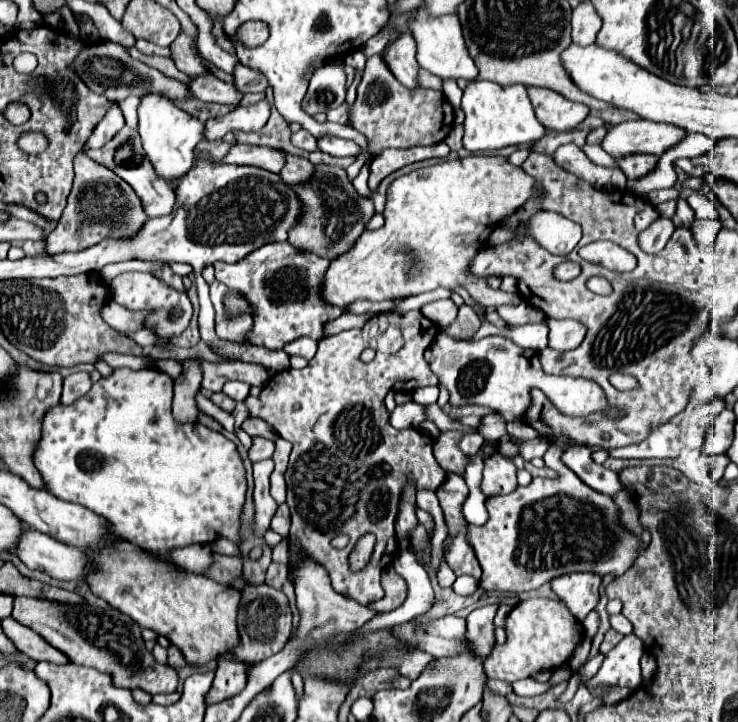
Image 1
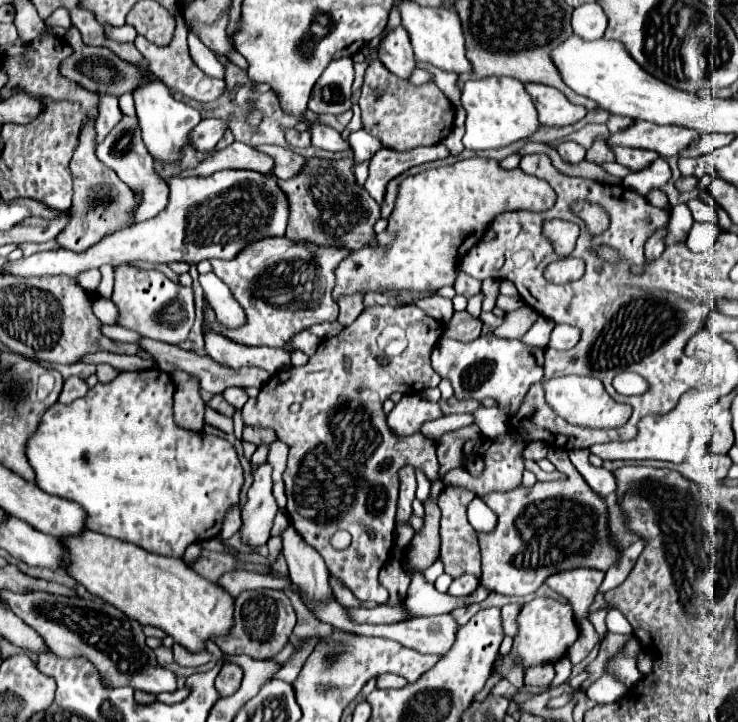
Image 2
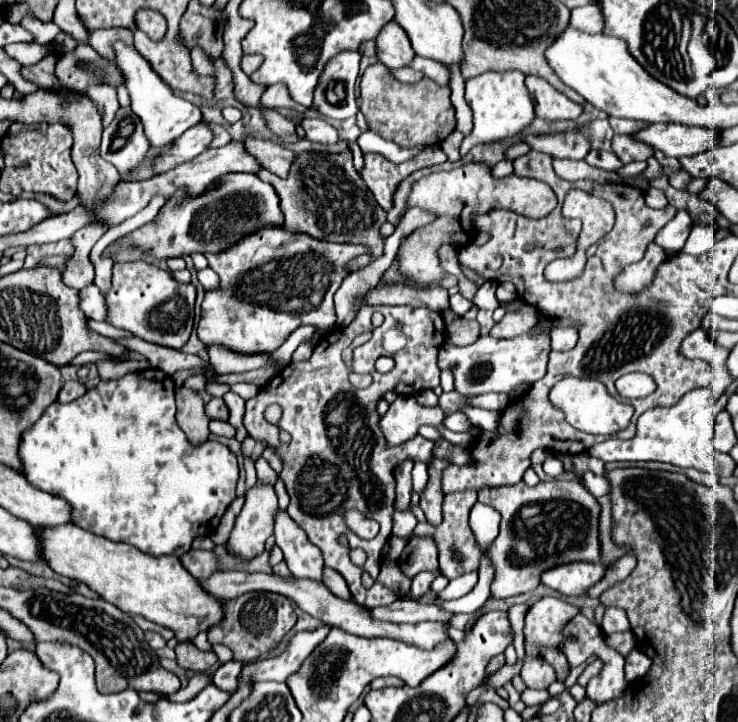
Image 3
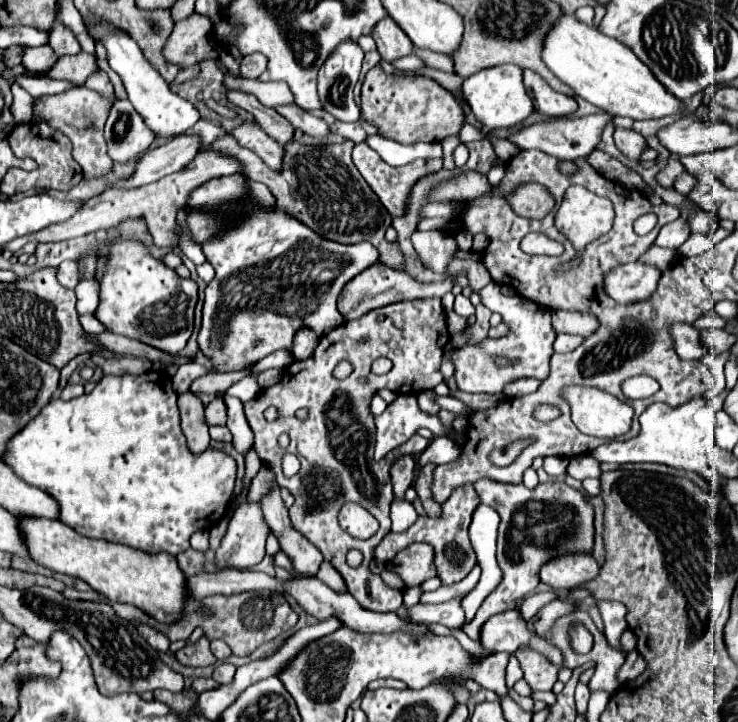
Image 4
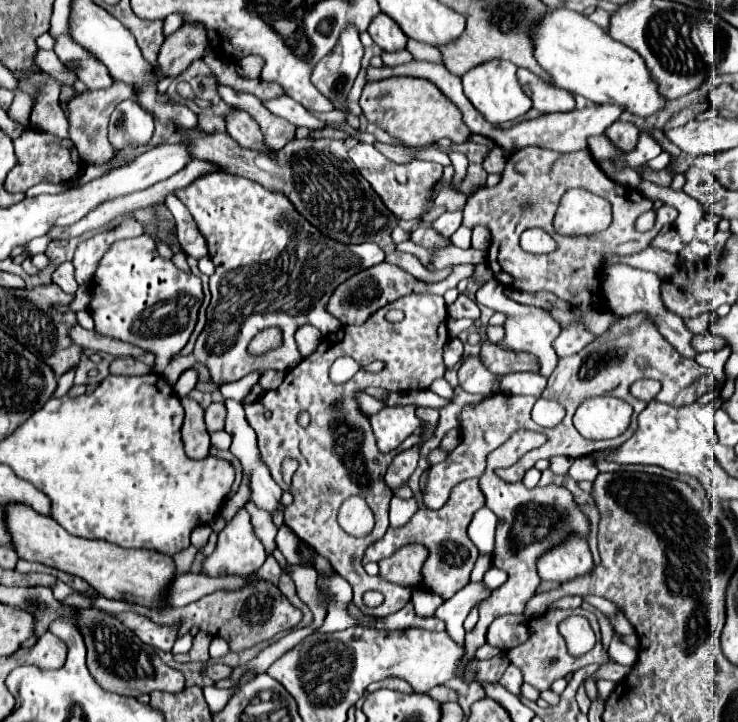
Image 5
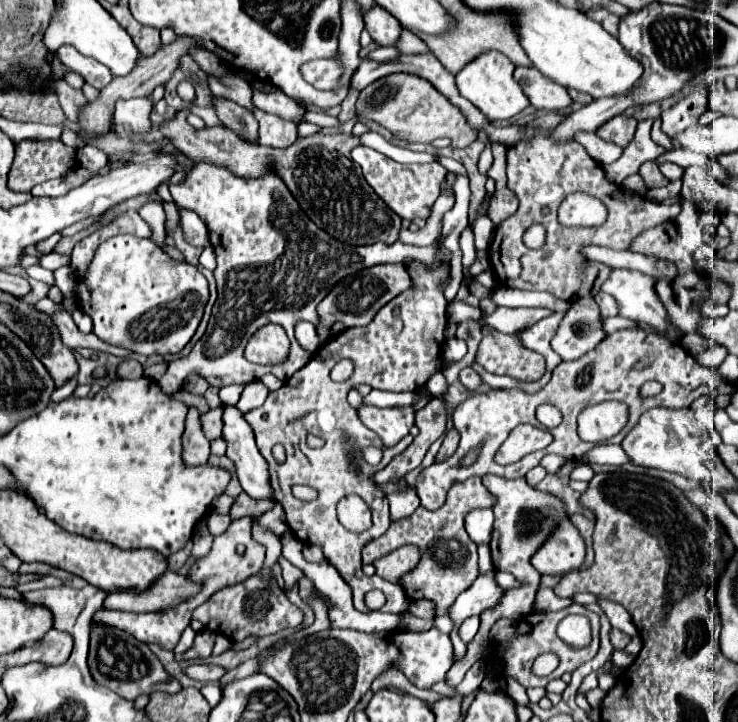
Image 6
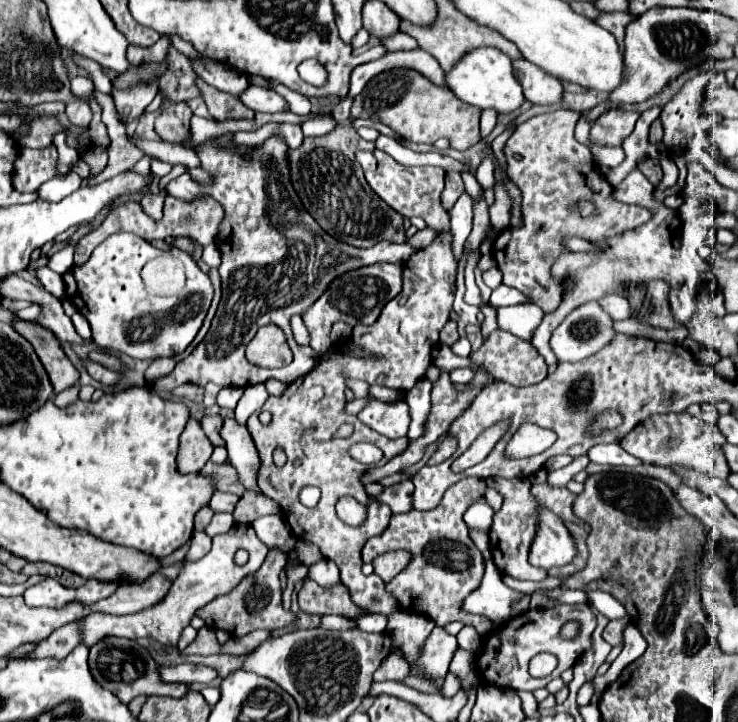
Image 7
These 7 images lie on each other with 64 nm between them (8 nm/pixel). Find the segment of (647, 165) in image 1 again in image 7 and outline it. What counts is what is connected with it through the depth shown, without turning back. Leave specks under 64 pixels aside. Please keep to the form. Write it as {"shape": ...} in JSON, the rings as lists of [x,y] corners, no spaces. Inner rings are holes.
{"shape":[[[616,108],[616,112],[606,112],[592,126],[590,140],[594,144],[622,146],[624,138],[632,134],[638,116],[640,116],[638,112],[630,112],[630,110],[624,110],[624,108]]]}

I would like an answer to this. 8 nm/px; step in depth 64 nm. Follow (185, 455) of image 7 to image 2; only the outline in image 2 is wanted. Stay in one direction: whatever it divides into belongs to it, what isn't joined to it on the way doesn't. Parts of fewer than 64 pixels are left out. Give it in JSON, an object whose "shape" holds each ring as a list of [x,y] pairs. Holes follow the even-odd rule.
{"shape":[[[192,376],[188,382],[176,386],[174,394],[174,422],[182,428],[200,432],[204,424],[204,400],[200,398],[198,378]]]}

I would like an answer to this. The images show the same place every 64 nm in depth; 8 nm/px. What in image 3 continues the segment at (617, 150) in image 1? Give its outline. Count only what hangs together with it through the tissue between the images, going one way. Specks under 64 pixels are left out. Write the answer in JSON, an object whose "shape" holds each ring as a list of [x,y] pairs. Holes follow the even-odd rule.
{"shape":[[[648,124],[640,132],[632,134],[634,140],[644,142],[644,144],[656,148],[656,150],[662,150],[666,156],[674,156],[674,158],[694,156],[694,154],[700,154],[700,152],[714,148],[716,136],[718,136],[718,130],[708,132],[708,128],[696,128],[696,126],[684,126],[684,124]]]}

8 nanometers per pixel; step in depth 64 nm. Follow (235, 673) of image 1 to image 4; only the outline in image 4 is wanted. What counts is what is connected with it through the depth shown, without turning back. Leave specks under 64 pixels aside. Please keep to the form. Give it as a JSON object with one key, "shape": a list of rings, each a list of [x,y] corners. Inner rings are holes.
{"shape":[[[224,662],[224,664],[218,664],[218,666],[214,668],[212,678],[214,678],[218,684],[230,684],[232,678],[234,678],[234,672],[236,672],[236,666],[230,664],[230,662]]]}

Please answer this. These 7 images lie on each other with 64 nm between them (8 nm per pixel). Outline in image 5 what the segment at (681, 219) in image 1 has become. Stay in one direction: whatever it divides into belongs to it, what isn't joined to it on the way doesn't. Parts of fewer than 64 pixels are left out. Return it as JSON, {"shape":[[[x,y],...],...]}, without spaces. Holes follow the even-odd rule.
{"shape":[[[664,226],[660,230],[660,234],[652,240],[652,246],[668,250],[668,252],[680,252],[684,244],[682,244],[682,238],[680,238],[680,234],[676,232],[674,226]]]}

